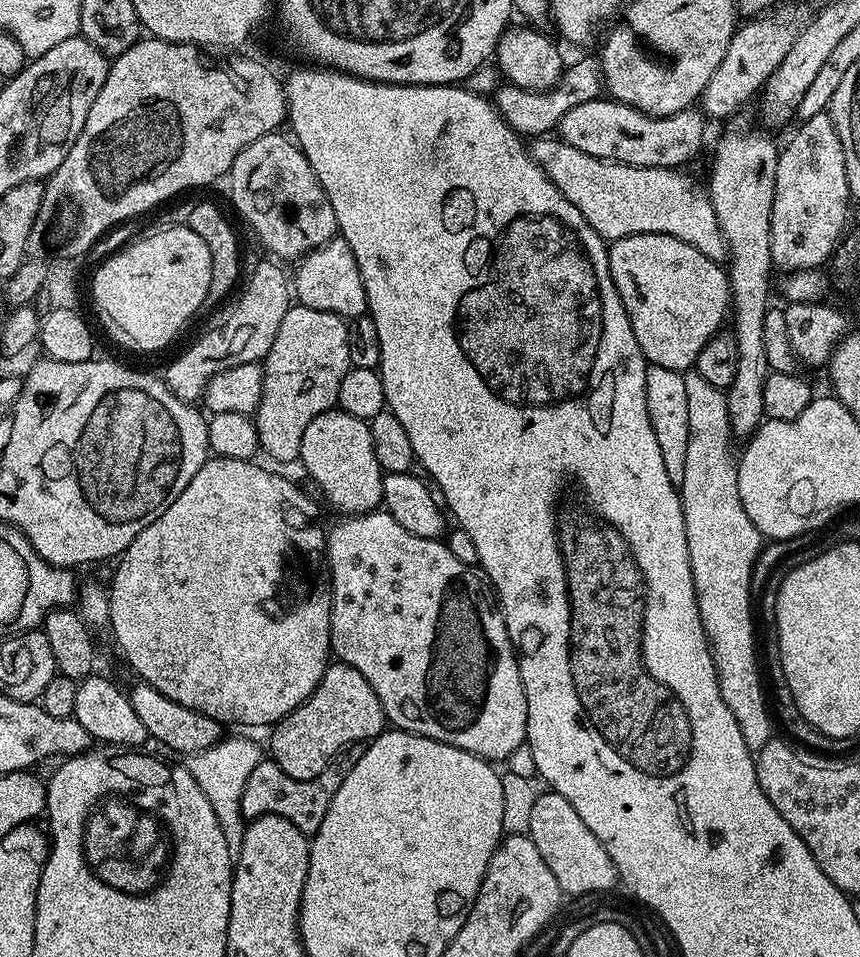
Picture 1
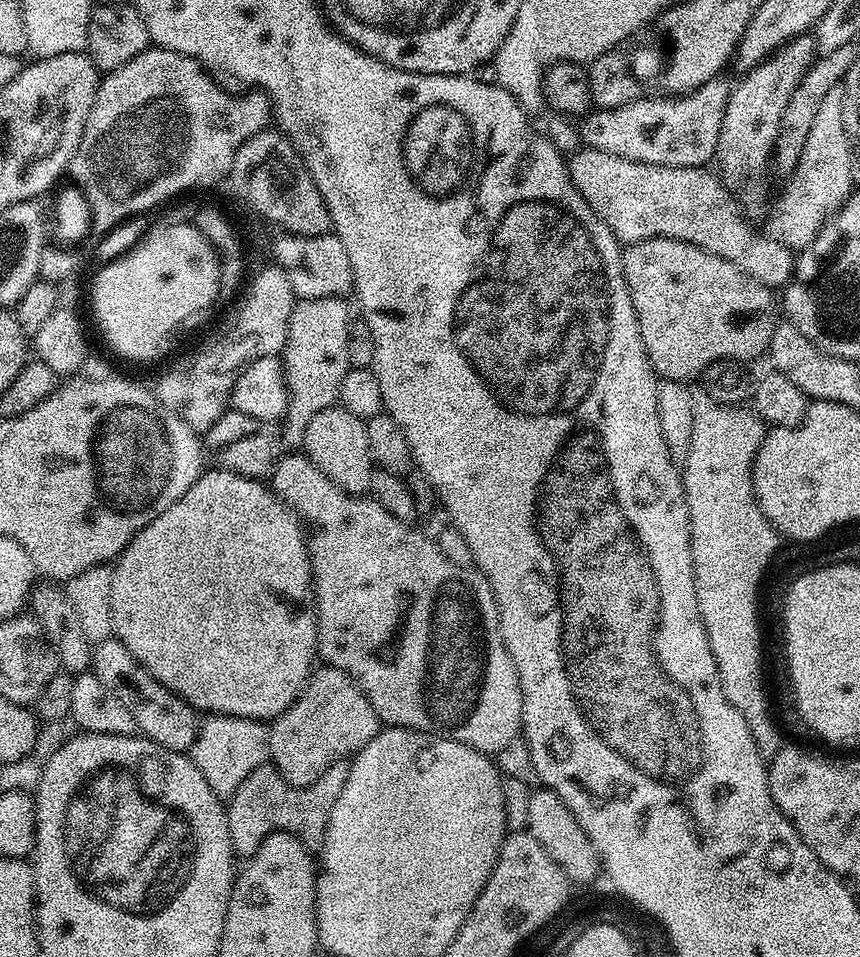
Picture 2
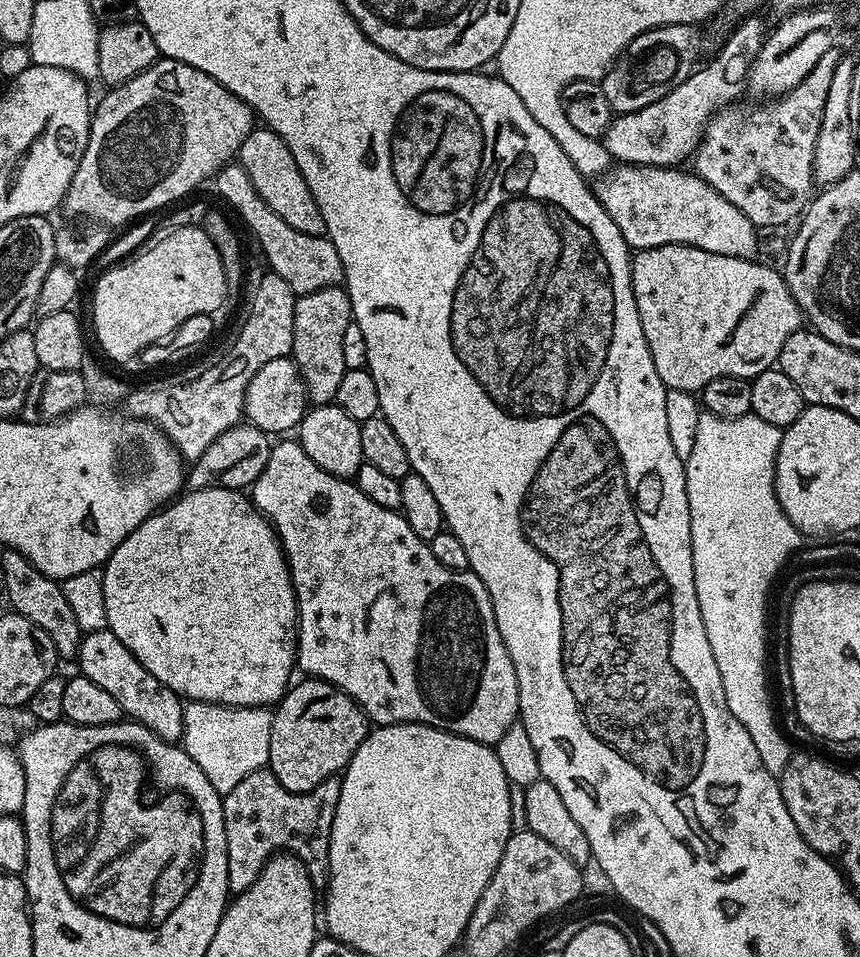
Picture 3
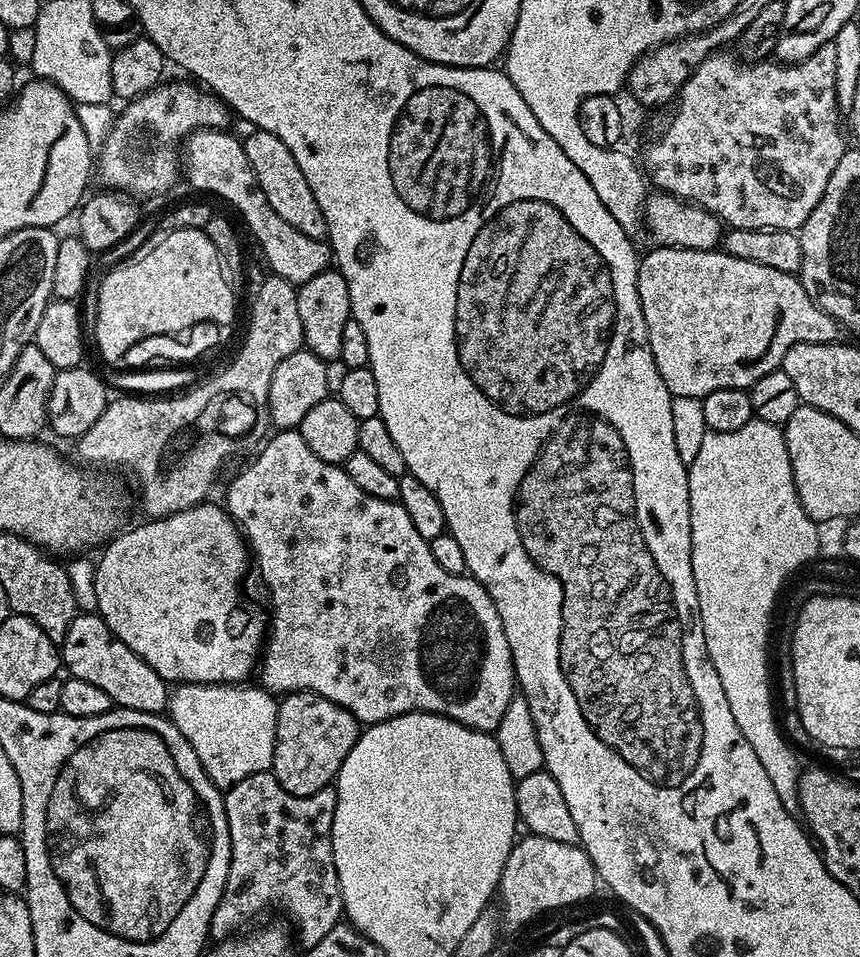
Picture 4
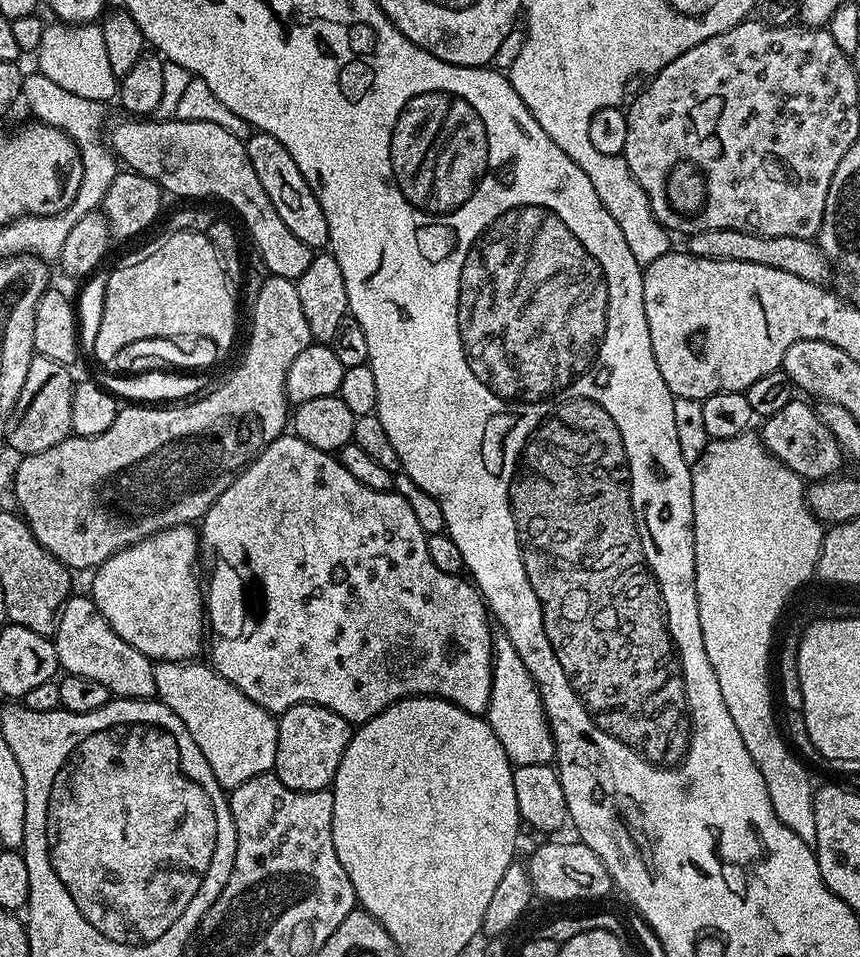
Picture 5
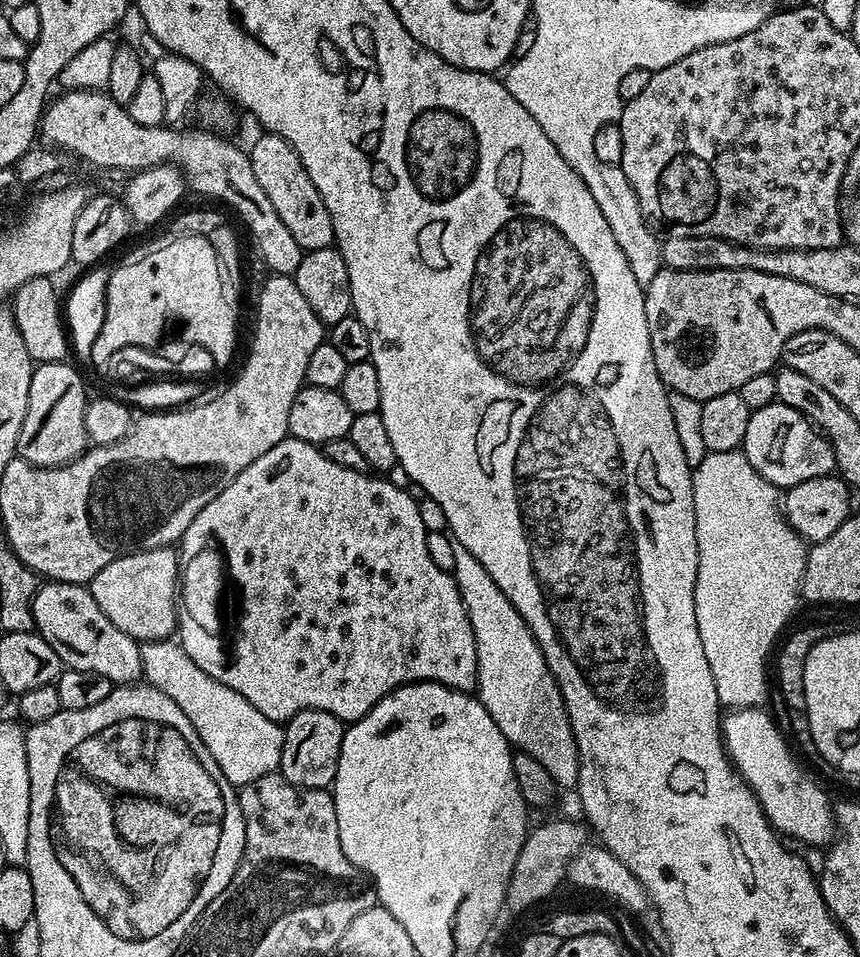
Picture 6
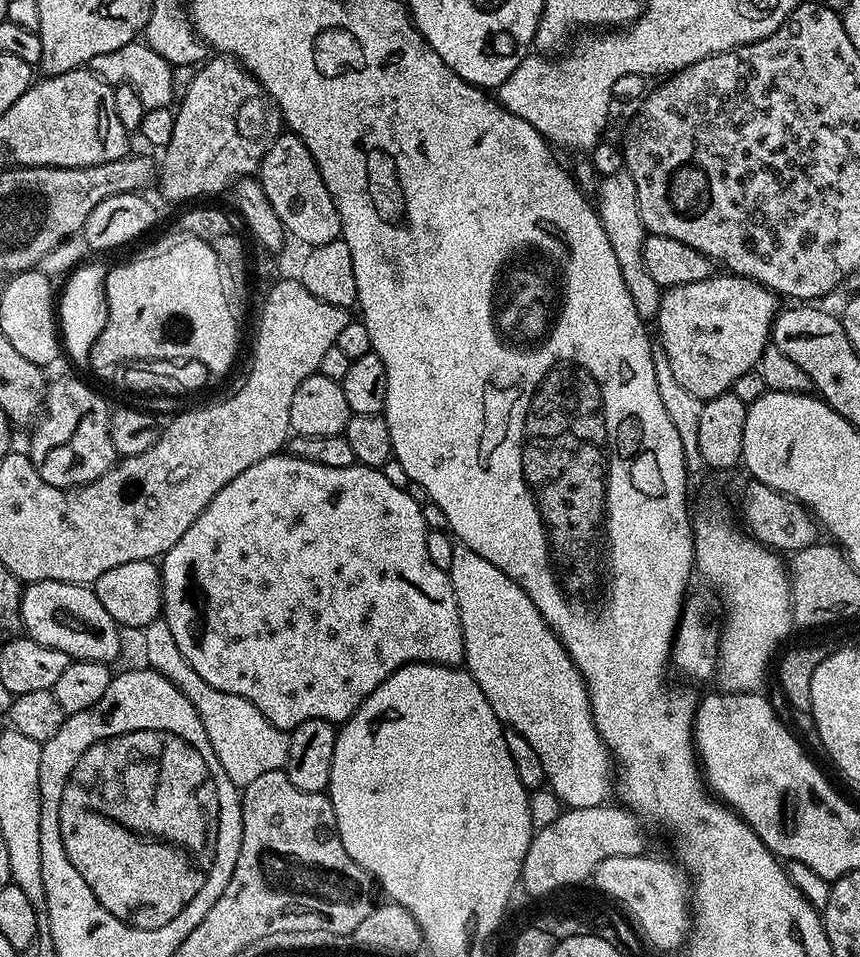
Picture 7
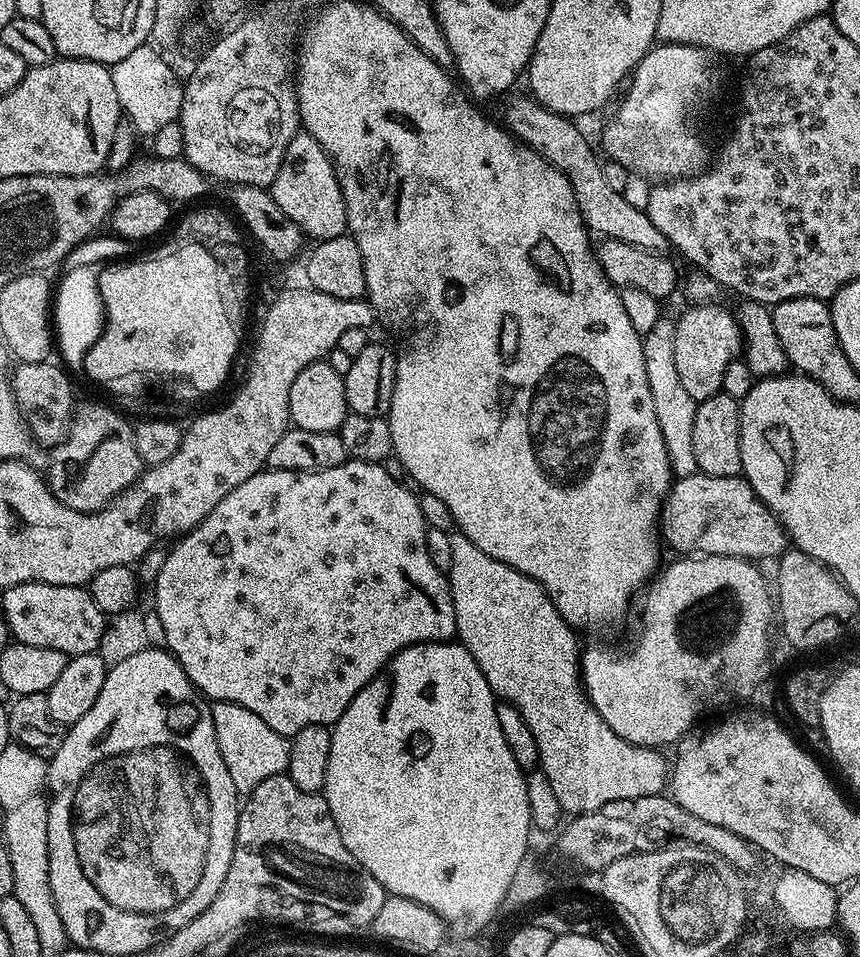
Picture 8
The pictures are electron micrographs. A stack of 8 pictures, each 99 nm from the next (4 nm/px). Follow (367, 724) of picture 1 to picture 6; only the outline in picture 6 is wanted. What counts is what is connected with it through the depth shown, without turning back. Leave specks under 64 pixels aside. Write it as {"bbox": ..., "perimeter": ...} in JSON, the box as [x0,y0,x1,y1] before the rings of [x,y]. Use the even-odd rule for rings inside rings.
{"bbox":[279,710,345,789],"perimeter":[[[302,710],[283,725],[284,741],[279,775],[296,788],[331,789],[338,778],[345,721],[326,710]]]}

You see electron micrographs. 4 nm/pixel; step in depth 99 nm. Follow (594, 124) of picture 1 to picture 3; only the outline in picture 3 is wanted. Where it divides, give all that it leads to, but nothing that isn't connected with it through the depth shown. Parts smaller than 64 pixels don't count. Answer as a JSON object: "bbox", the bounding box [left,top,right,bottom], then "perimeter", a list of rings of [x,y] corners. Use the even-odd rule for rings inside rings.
{"bbox":[602,15,766,168],"perimeter":[[[745,15],[741,19],[744,21],[725,38],[716,57],[705,68],[704,65],[697,67],[690,78],[674,86],[670,94],[658,98],[658,102],[650,102],[650,106],[642,106],[642,110],[621,112],[613,118],[602,137],[613,161],[650,168],[666,168],[679,165],[679,160],[687,161],[699,146],[712,115],[737,101],[740,91],[745,91],[750,66],[754,66],[754,58],[758,58],[758,50],[764,45],[766,27],[762,17]]]}

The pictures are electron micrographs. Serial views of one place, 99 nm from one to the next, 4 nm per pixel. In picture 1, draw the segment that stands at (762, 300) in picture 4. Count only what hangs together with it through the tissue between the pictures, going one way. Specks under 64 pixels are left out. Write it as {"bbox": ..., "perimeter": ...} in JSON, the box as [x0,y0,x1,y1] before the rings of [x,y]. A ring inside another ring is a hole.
{"bbox":[608,232,732,372],"perimeter":[[[651,232],[650,234],[634,234],[627,236],[621,240],[613,240],[608,244],[608,269],[612,275],[614,286],[618,290],[618,294],[624,303],[624,309],[628,312],[628,317],[632,323],[634,330],[634,338],[638,338],[638,346],[642,350],[644,359],[649,364],[657,364],[658,366],[666,366],[666,370],[674,370],[675,372],[687,372],[693,367],[698,358],[698,354],[704,349],[713,336],[721,331],[720,328],[724,324],[724,319],[729,319],[730,309],[732,307],[732,286],[728,282],[728,273],[717,261],[706,258],[706,254],[702,254],[694,246],[690,246],[686,242],[682,242],[678,238],[674,238],[665,232]]]}

